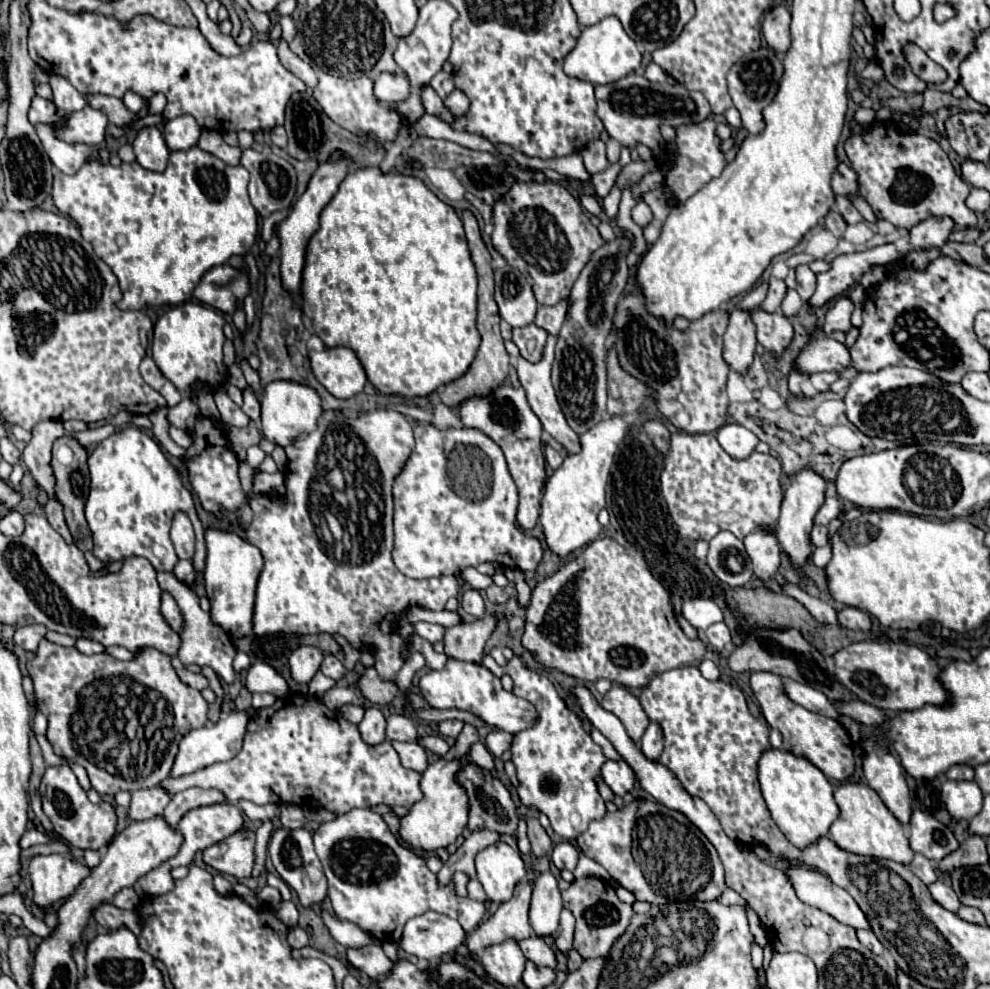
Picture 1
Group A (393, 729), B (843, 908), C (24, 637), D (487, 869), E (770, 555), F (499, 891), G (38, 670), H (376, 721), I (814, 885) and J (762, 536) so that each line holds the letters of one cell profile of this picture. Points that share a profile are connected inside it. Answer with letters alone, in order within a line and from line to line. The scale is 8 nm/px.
A
B I
C
D F
E J
G
H

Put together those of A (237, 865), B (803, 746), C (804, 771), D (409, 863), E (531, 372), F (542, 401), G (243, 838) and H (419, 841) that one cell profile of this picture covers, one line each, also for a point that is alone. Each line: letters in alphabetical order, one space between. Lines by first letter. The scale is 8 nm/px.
A G
B
C
D
E F
H

